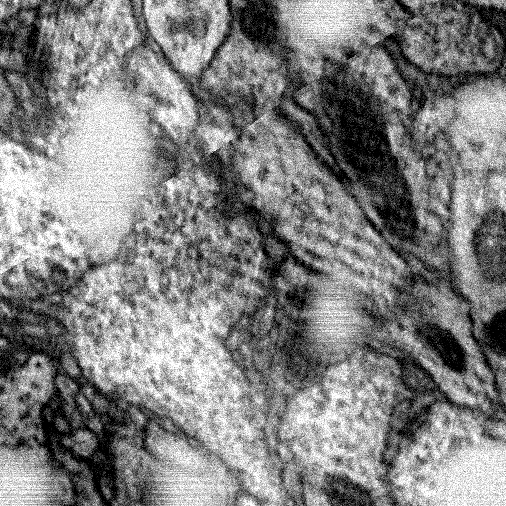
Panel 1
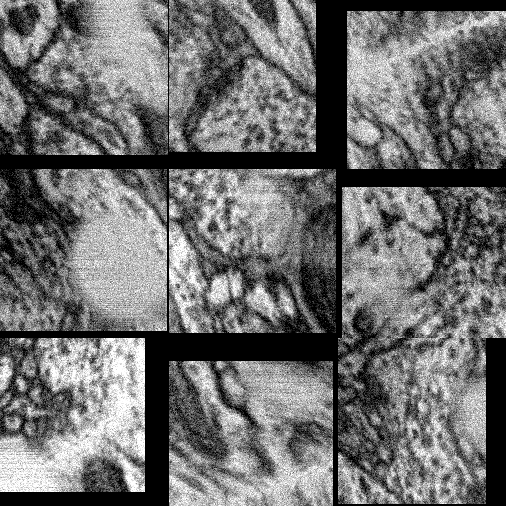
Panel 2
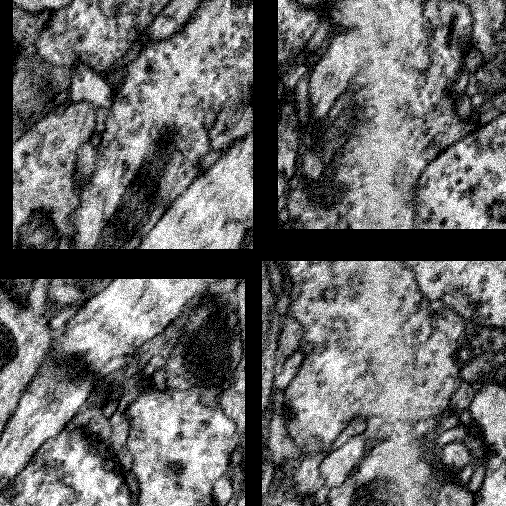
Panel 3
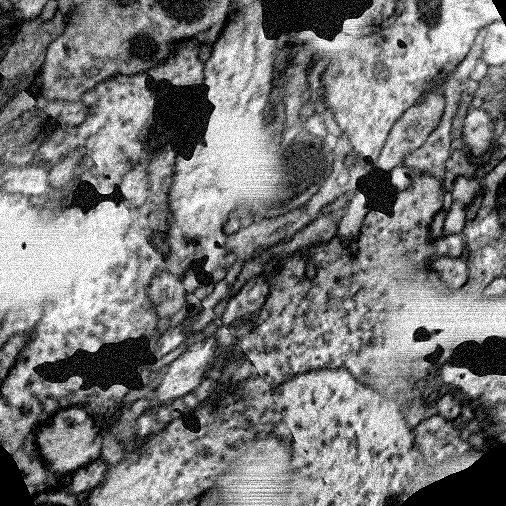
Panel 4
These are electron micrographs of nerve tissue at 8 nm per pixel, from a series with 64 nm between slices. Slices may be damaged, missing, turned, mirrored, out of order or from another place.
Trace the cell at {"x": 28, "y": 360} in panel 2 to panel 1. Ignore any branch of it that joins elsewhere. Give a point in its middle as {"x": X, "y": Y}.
{"x": 72, "y": 368}

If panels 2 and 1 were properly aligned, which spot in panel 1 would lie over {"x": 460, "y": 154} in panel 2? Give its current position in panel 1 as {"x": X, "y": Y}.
{"x": 289, "y": 475}

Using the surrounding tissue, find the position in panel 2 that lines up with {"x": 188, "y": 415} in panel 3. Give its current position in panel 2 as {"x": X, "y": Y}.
{"x": 504, "y": 81}

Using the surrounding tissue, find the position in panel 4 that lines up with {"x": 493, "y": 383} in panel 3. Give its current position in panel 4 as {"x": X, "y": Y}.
{"x": 443, "y": 383}

